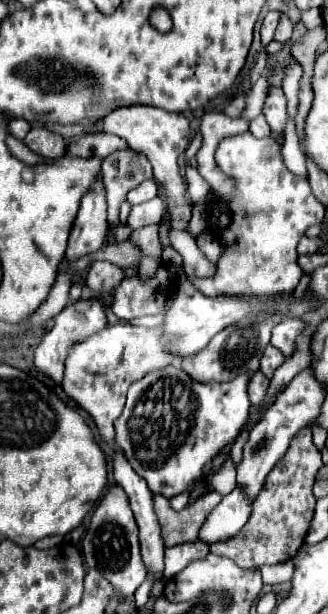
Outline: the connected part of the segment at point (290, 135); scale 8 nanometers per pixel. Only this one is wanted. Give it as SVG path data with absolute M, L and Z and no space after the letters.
M295 119L289 121L287 131L285 131L285 145L283 145L283 159L285 165L289 169L293 169L295 175L307 177L307 169L305 169L305 157L299 149L299 141L297 141L297 133L295 133Z

